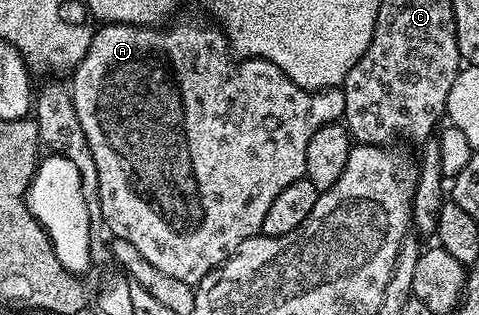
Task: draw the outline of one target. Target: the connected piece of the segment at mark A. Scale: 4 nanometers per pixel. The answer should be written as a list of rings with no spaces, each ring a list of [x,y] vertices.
[[[178,21],[175,25],[167,24],[165,27],[103,24],[95,32],[84,59],[80,59],[78,66],[72,70],[74,82],[68,85],[84,138],[95,159],[100,207],[115,238],[132,243],[132,247],[136,247],[136,251],[140,251],[140,255],[144,255],[144,259],[148,259],[156,271],[164,271],[164,275],[172,275],[172,279],[180,279],[180,283],[193,286],[197,286],[204,275],[208,275],[215,267],[223,265],[238,250],[240,243],[261,234],[264,215],[268,215],[268,207],[272,207],[276,195],[280,195],[284,187],[292,187],[292,183],[305,178],[308,142],[312,140],[312,135],[316,135],[316,131],[328,123],[341,122],[346,115],[341,88],[311,92],[292,83],[292,79],[288,79],[280,67],[265,61],[263,57],[239,59],[232,52],[221,28],[217,24],[209,24],[205,25],[202,21]]]

